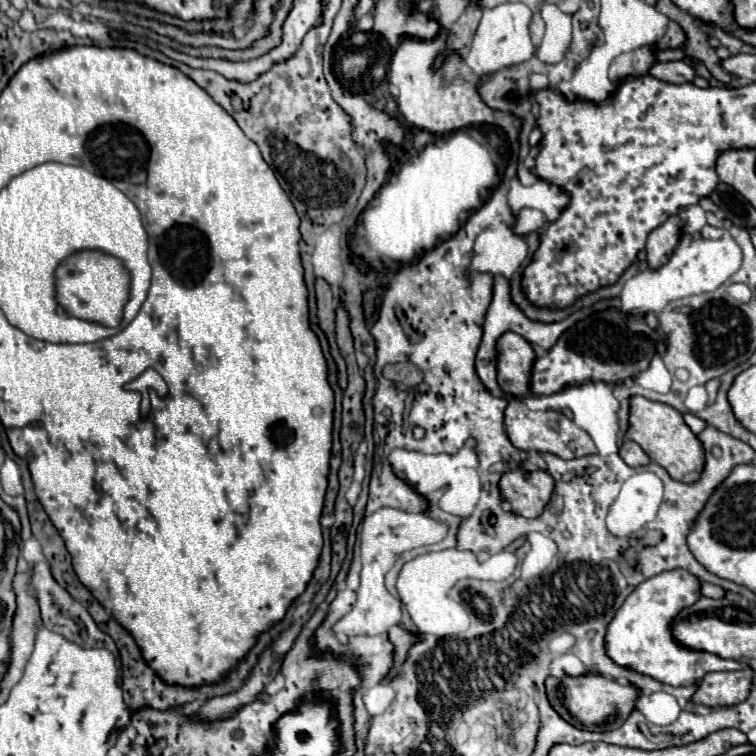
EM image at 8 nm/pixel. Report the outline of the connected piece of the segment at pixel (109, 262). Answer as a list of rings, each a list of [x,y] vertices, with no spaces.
[[[79,250],[59,262],[55,270],[55,292],[59,306],[63,306],[69,316],[109,328],[121,324],[123,302],[129,298],[129,292],[121,290],[119,260],[101,250]]]

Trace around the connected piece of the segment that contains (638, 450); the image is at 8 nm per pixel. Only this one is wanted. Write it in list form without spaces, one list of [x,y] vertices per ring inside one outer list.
[[[627,440],[623,442],[623,446],[619,448],[619,456],[629,464],[629,466],[645,466],[651,462],[651,458],[643,452],[643,448],[633,442],[633,440]]]

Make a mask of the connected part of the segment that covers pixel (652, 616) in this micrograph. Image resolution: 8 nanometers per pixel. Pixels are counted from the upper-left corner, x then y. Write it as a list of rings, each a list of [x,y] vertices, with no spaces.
[[[681,568],[661,572],[645,580],[633,590],[633,594],[617,610],[615,618],[607,628],[609,658],[621,666],[629,666],[633,670],[645,672],[647,676],[653,676],[655,680],[669,686],[693,686],[699,684],[703,676],[709,672],[745,668],[745,664],[737,660],[725,660],[711,652],[689,650],[673,638],[673,628],[671,628],[673,620],[683,608],[693,606],[699,598],[701,598],[699,580]]]

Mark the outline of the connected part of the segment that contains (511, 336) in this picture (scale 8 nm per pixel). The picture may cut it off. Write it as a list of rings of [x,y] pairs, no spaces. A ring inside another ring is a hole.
[[[507,332],[497,344],[499,386],[507,396],[529,396],[531,370],[537,354],[533,346],[519,334]]]

